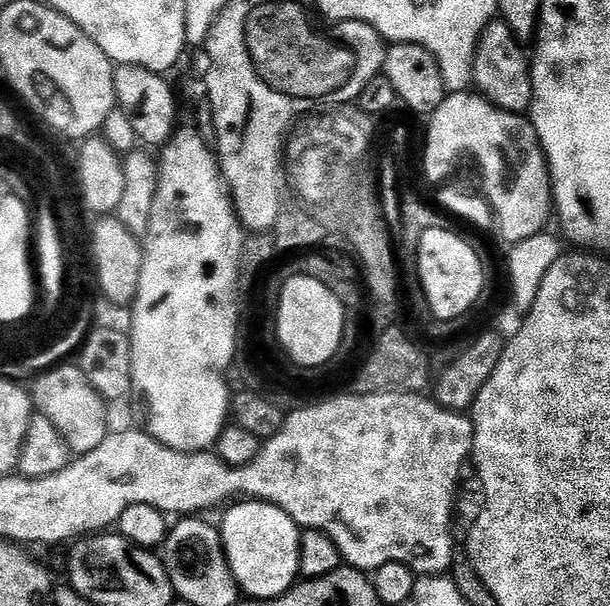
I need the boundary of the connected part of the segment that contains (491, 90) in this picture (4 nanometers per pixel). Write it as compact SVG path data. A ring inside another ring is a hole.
M494 19L477 40L477 53L473 56L472 84L476 92L509 113L524 114L533 104L531 61L521 49L524 49L522 42L518 41L508 23Z

